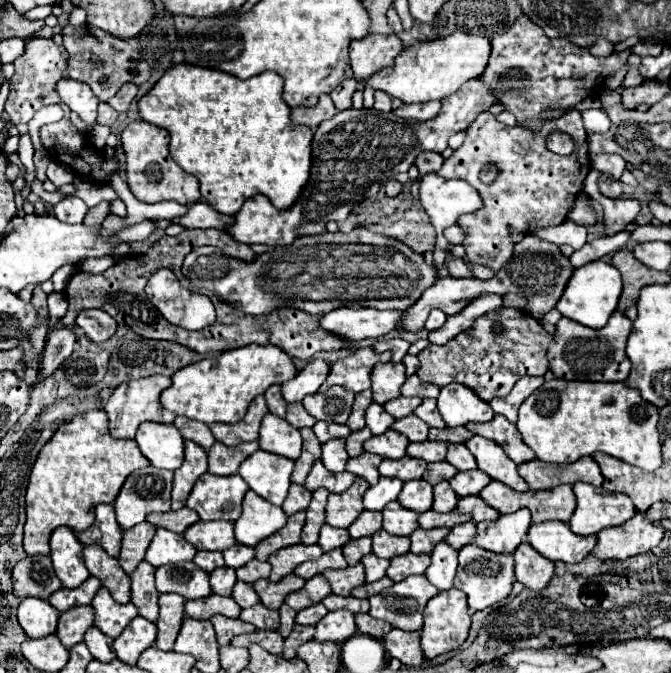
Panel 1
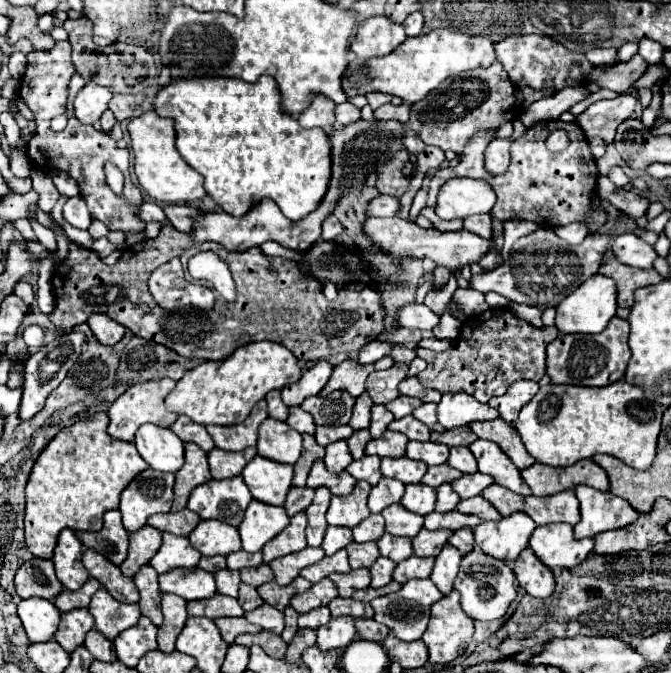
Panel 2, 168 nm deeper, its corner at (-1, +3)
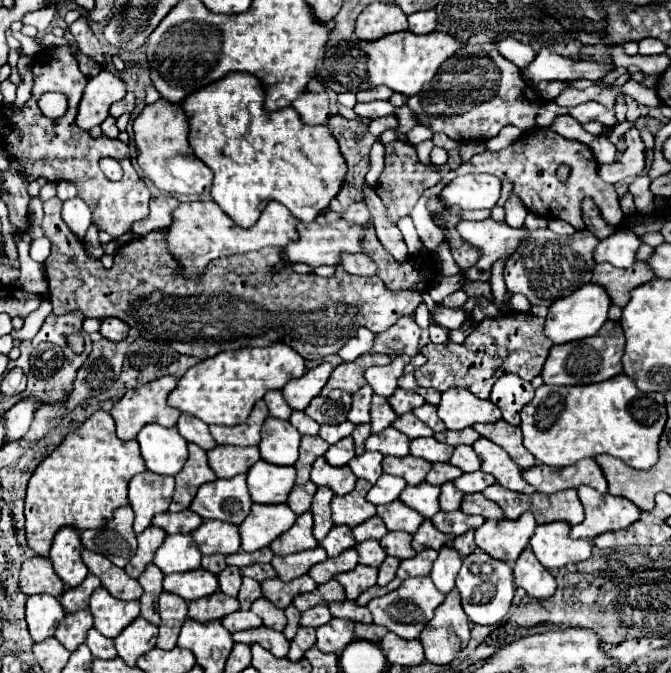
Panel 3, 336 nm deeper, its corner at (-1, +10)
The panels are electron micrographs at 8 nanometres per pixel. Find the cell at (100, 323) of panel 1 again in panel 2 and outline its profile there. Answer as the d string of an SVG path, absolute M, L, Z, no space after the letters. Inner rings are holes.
M94 313L94 317L88 317L88 325L102 345L116 345L126 331L126 327L118 325L118 321L106 317L104 313Z

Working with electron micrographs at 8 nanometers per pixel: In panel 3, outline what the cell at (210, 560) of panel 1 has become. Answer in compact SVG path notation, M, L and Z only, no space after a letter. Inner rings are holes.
M214 554L214 556L204 556L202 558L202 568L212 572L212 574L220 574L226 568L226 560L222 554Z

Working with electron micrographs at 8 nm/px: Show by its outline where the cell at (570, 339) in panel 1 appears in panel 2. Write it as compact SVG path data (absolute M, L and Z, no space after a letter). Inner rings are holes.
M614 317L610 325L590 337L580 333L568 333L566 337L554 339L546 347L546 373L550 375L552 383L570 383L570 385L588 385L588 387L604 387L610 383L616 383L624 377L624 371L630 361L630 349L628 349L628 321Z

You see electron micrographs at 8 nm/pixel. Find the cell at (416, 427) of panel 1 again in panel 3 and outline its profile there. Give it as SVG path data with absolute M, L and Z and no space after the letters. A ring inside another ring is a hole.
M412 412L398 416L398 420L392 426L398 428L402 434L406 434L410 440L422 438L422 436L432 436L432 430L424 422L420 422Z

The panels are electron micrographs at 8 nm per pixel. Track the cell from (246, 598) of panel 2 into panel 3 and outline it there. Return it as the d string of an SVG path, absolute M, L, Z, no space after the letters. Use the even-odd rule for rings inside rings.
M244 578L242 582L242 588L240 588L240 594L238 594L238 600L240 600L240 610L250 610L252 602L258 600L262 596L260 592L260 584L252 578Z

